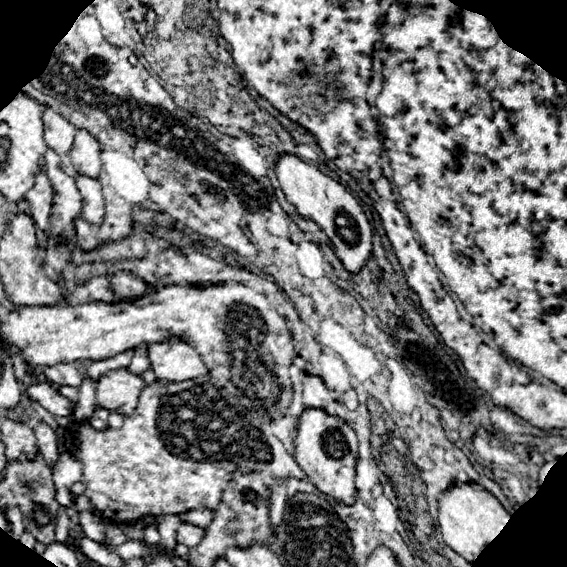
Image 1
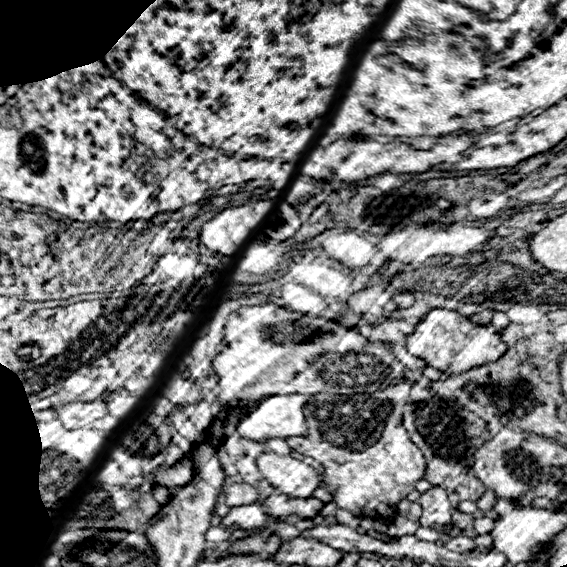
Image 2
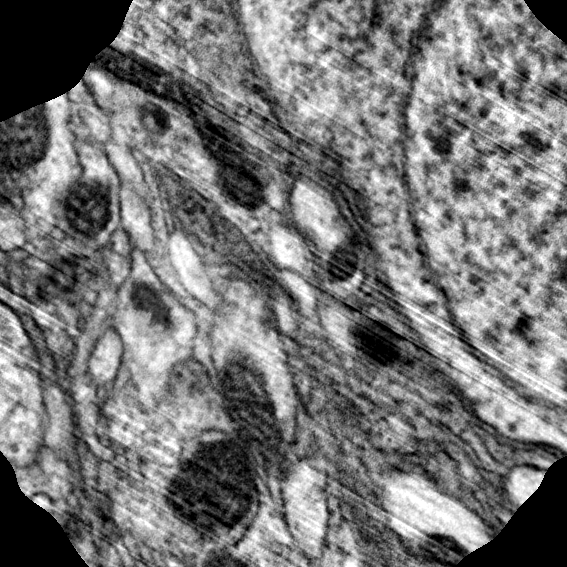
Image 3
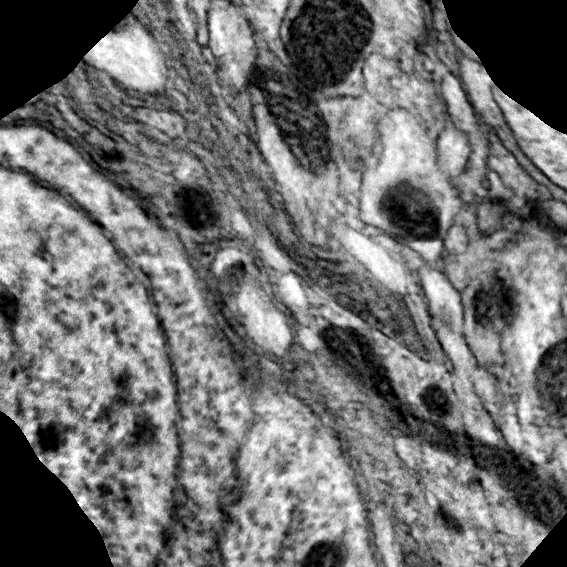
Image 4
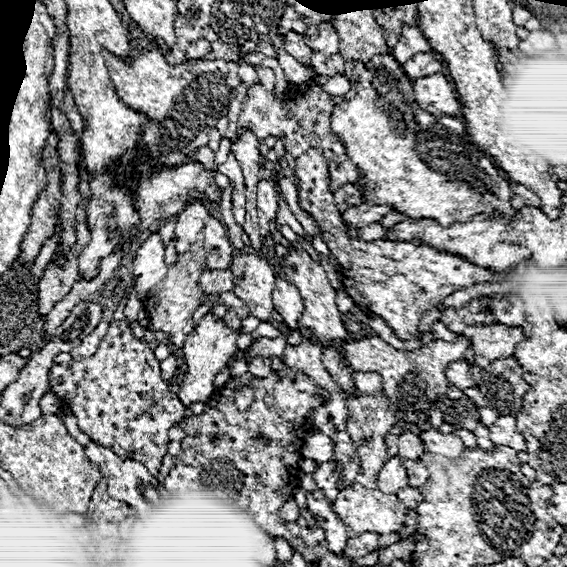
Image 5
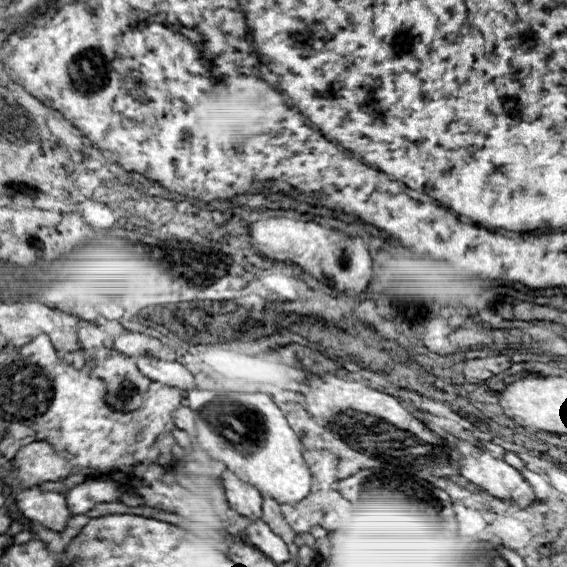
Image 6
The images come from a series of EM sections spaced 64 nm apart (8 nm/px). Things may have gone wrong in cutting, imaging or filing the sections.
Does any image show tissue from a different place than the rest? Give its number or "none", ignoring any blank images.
5

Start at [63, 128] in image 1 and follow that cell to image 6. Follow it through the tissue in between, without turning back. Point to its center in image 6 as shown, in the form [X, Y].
[98, 346]

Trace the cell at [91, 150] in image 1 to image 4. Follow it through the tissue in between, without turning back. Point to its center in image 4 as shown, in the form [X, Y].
[455, 347]

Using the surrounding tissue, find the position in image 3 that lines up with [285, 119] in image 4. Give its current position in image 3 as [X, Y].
[265, 421]

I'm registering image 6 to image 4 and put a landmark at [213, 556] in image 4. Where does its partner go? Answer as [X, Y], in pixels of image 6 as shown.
[196, 38]

